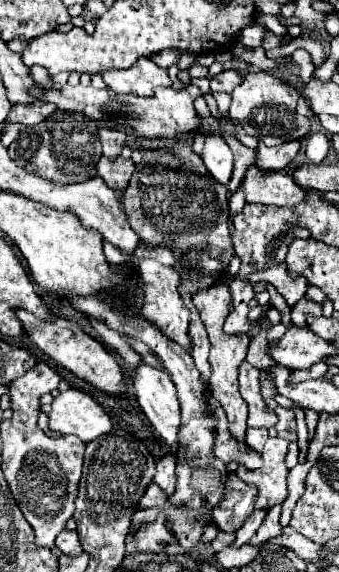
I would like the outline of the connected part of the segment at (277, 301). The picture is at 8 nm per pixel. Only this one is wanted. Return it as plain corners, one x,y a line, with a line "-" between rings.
267,285
266,290
270,295
271,305
279,310
282,315
281,323
283,323
286,328
291,327
291,308
286,304
286,301
284,300
284,298
282,298
282,296
278,293
274,286

